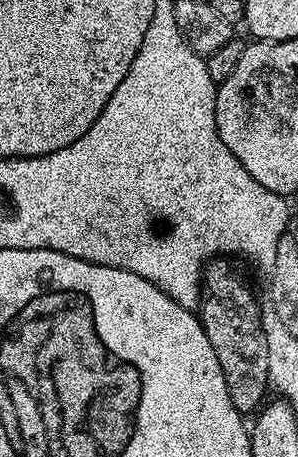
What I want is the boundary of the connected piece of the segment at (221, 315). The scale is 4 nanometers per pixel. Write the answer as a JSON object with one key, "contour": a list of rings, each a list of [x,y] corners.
{"contour":[[[219,255],[207,264],[202,274],[200,320],[216,351],[216,359],[220,359],[232,407],[238,413],[250,415],[267,400],[270,389],[270,340],[262,326],[263,306],[258,305],[258,297],[250,290],[245,275],[230,261],[233,260]]]}

